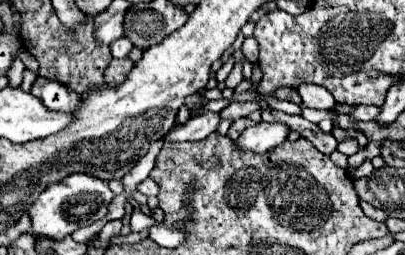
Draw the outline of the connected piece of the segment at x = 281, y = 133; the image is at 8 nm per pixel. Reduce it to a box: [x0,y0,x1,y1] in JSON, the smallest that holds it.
[237,122,291,152]

